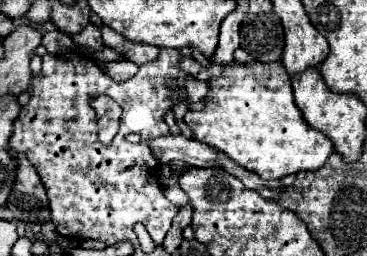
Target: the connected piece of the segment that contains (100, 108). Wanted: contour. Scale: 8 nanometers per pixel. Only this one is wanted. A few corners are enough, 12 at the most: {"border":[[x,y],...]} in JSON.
{"border":[[96,95],[98,139],[112,143],[122,115],[120,105],[108,95]]}

